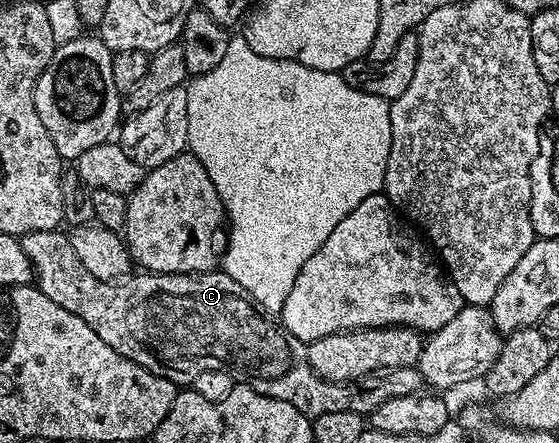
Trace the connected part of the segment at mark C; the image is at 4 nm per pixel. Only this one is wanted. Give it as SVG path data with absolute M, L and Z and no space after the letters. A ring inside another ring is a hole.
M61 230L52 232L29 232L20 237L23 250L29 261L33 263L35 286L51 302L63 306L63 310L71 310L111 350L115 350L123 358L143 366L148 372L168 373L168 368L177 372L196 374L203 370L227 370L240 383L247 384L259 394L267 394L271 398L279 398L283 402L291 402L295 410L310 418L323 414L354 411L355 414L368 417L383 402L390 398L407 398L407 394L421 394L427 385L423 374L415 366L407 368L386 368L372 372L362 380L340 384L324 380L315 370L311 370L309 349L306 341L295 338L284 327L272 324L241 291L239 282L232 280L223 270L211 272L154 272L152 274L130 275L120 282L100 280L90 274L76 257L68 235Z

